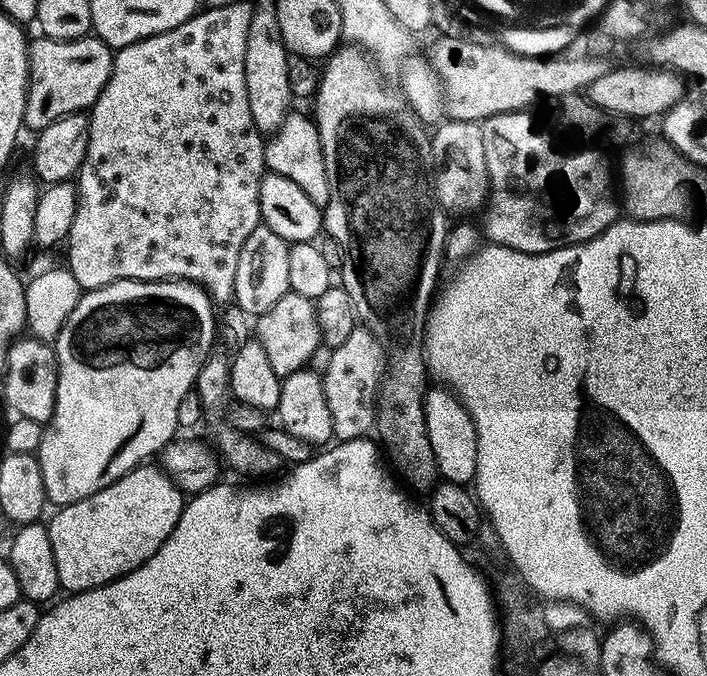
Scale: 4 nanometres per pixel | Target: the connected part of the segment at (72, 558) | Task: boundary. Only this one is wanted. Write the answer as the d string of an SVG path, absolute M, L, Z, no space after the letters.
M145 462L140 465L139 468L132 468L126 475L120 477L119 480L115 480L114 483L106 485L100 492L95 492L93 496L87 496L82 498L78 502L73 504L63 505L59 509L60 512L52 521L47 521L46 527L50 534L50 546L54 549L54 562L58 565L58 582L61 589L65 593L71 594L73 592L85 592L91 588L97 588L98 586L106 586L110 582L114 582L118 578L122 578L126 574L130 574L134 570L138 570L138 566L142 566L142 562L146 562L154 555L155 552L160 549L162 542L166 542L166 538L170 538L170 534L174 530L174 526L178 526L178 518L182 514L186 503L186 496L180 491L180 488L175 485L174 481L164 472L160 466L155 466L151 463Z

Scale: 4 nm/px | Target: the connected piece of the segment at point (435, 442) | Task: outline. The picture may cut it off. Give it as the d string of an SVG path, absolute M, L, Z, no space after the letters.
M432 386L424 393L426 434L434 449L434 462L441 481L468 486L478 470L478 434L470 414L460 397L447 386Z

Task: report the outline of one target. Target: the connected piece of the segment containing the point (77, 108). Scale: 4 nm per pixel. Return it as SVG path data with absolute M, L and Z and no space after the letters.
M95 34L83 36L74 42L33 39L28 45L24 128L35 134L50 126L50 122L58 122L58 118L91 109L110 78L113 55L113 49L103 44Z

